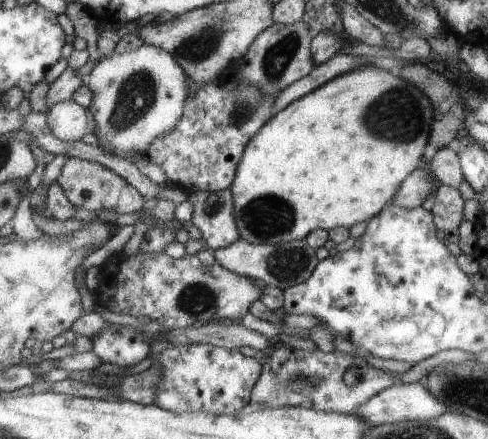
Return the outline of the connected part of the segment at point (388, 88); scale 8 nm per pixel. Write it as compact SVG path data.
M376 66L339 74L292 101L261 128L244 151L230 190L240 237L252 244L277 245L306 239L314 229L350 228L383 211L403 180L419 167L431 139L435 110L413 82Z

